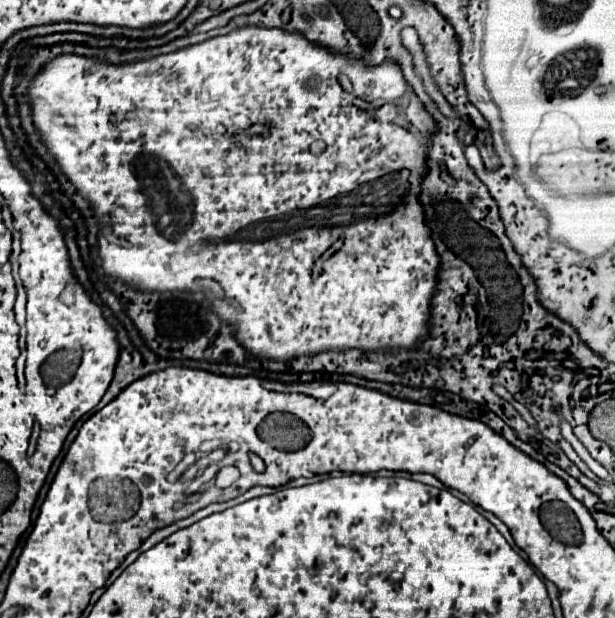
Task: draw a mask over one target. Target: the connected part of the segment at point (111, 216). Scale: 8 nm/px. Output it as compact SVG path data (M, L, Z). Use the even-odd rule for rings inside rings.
M246 25L234 29L228 35L212 37L202 43L136 63L112 65L108 61L96 61L86 55L62 53L34 75L28 87L28 99L32 109L32 123L40 133L44 147L52 153L56 163L60 163L64 177L76 187L76 191L80 191L80 195L84 195L88 203L92 203L92 211L96 211L100 223L98 253L102 259L102 269L108 277L146 293L196 293L196 279L212 279L220 283L222 291L206 293L206 299L222 323L226 323L226 317L236 319L234 337L256 359L292 361L300 355L316 355L320 351L392 351L392 347L410 349L428 337L430 305L432 295L436 293L440 255L436 255L436 247L424 223L420 193L428 175L424 155L428 155L428 143L432 143L432 135L438 125L410 83L404 79L402 67L394 59L386 59L376 67L368 67L362 59L340 55L328 47L320 47L318 43L304 39L300 31L278 31ZM254 123L266 123L268 129L262 135L248 137L246 129ZM316 139L326 143L326 151L320 155L312 155L308 151L310 143ZM400 171L408 171L408 183L378 183L384 179L384 175Z

